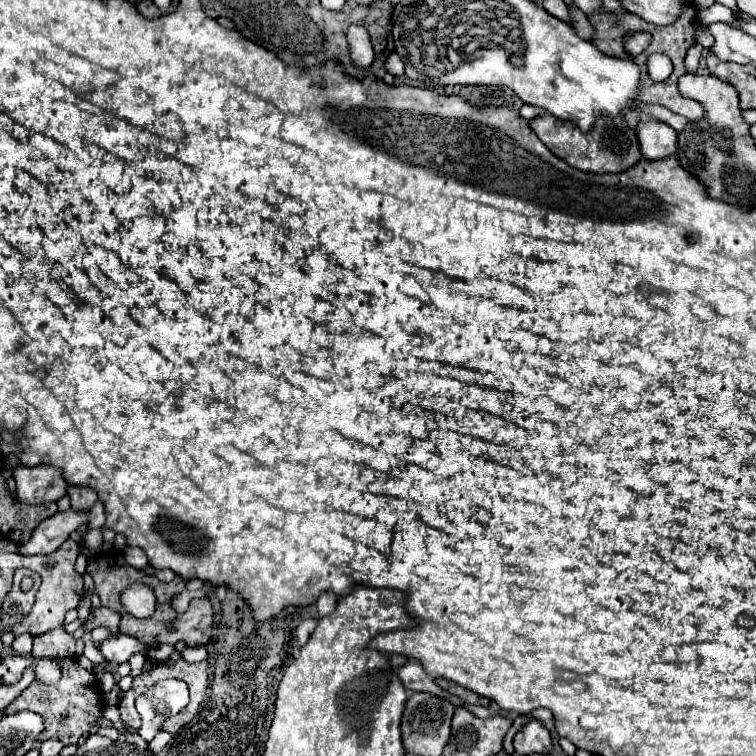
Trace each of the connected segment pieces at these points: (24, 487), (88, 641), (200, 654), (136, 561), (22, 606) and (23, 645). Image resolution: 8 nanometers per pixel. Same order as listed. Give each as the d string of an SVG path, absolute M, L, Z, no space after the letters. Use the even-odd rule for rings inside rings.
M15 466L13 478L17 482L17 500L21 500L21 504L57 502L67 494L67 482L55 466Z
M85 632L85 634L83 634L83 642L85 642L85 652L83 652L83 654L85 654L93 664L99 664L99 662L103 662L103 660L105 660L105 658L101 656L101 652L93 646L93 638L91 638L91 634L89 634L89 632Z
M201 646L201 648L187 648L187 650L181 652L181 658L183 658L185 662L193 664L193 662L205 660L205 658L207 658L207 650L205 650L205 646Z
M127 546L127 548L123 550L123 556L125 556L127 564L129 564L129 566L133 566L133 568L137 568L137 570L143 570L143 568L147 568L147 566L149 566L147 556L145 556L139 548Z
M24 568L17 569L14 574L13 588L5 596L5 602L3 602L3 608L1 608L1 620L5 624L15 624L15 622L23 620L29 614L33 602L35 602L35 595L40 585L41 577L37 573ZM24 576L29 576L33 580L29 592L23 592L21 586L19 586L19 579Z
M21 634L15 637L11 646L18 654L26 655L32 651L33 639L34 637L30 634Z

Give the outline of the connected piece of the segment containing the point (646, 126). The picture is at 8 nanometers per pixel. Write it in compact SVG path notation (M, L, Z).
M641 120L637 134L641 152L649 160L665 158L677 150L677 132L659 120Z

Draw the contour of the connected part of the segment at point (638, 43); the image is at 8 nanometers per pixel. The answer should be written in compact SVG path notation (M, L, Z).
M633 32L633 34L629 34L629 36L625 38L623 48L625 48L625 52L627 52L629 56L637 56L637 54L641 54L641 52L649 46L649 42L651 42L649 32Z

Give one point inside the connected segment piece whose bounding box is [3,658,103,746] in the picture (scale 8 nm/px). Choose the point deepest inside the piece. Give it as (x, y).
(69, 709)

